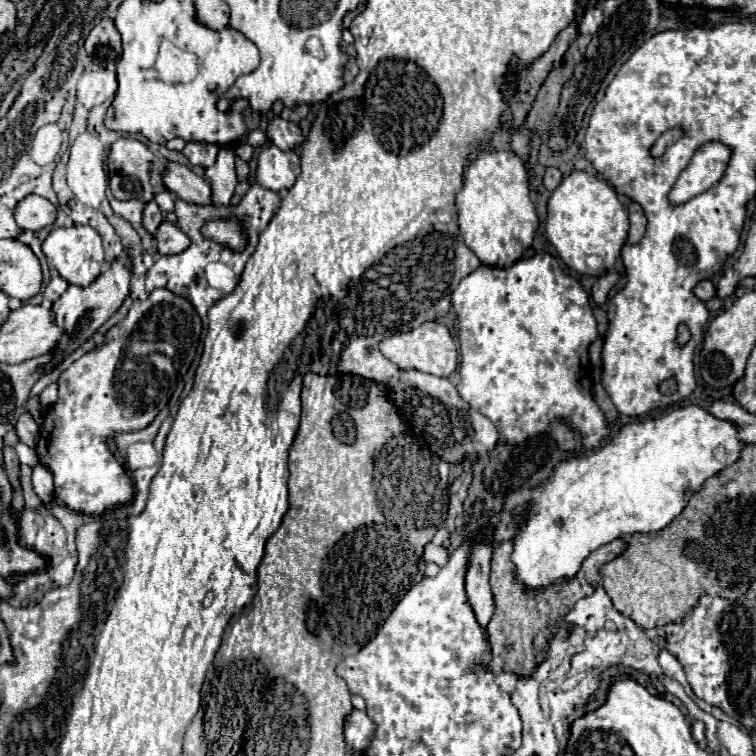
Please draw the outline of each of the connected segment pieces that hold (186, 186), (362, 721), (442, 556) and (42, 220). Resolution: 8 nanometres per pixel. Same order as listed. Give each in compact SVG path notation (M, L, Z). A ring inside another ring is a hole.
M167 162L165 176L161 178L165 188L185 202L193 202L193 204L211 202L211 186L201 176L197 176L191 168L179 162Z
M353 710L347 718L345 718L345 724L343 724L343 730L345 730L345 742L351 750L365 750L373 738L373 730L375 730L375 724L371 722L371 718L367 716L365 710Z
M429 542L429 544L425 546L423 558L425 558L425 562L435 562L437 566L443 566L443 564L447 562L449 554L447 554L447 550L445 550L443 546L435 546L435 544Z
M35 194L25 196L15 208L15 222L23 230L37 232L45 226L51 226L55 218L57 218L57 208L49 200Z

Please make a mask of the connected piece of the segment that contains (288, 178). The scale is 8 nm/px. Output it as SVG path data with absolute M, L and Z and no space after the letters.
M269 144L261 150L257 158L257 182L263 188L281 192L295 184L299 176L299 154L297 150L281 150L275 144Z

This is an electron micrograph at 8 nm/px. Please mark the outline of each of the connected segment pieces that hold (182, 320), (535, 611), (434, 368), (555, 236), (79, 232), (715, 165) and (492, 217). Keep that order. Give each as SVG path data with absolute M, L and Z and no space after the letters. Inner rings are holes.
M165 288L153 290L145 300L133 300L127 314L129 316L125 316L105 334L101 346L95 346L91 352L83 354L59 376L59 400L49 408L41 430L43 444L37 444L35 448L39 462L53 474L57 498L67 508L83 514L103 514L107 508L125 504L133 498L129 472L117 462L105 440L119 432L135 432L149 426L167 406L177 382L187 374L199 346L201 318L197 316L193 304L175 292Z
M613 540L613 542L597 548L583 562L581 570L573 578L567 578L561 584L553 584L545 592L527 590L521 584L513 582L515 580L515 566L509 560L511 550L513 550L513 544L511 542L503 542L493 552L493 560L491 560L491 590L493 590L493 600L495 600L495 614L493 614L493 618L491 618L491 622L487 624L485 630L487 630L489 644L491 644L493 656L495 656L493 666L501 666L503 672L511 672L517 678L529 678L533 674L535 666L537 666L533 640L537 636L553 638L557 620L563 618L573 608L573 604L577 604L577 600L581 600L581 598L585 598L585 596L595 592L595 588L601 584L599 568L603 564L607 564L609 560L617 558L625 550L625 542L623 540Z
M425 322L415 330L393 334L379 344L379 350L387 360L397 364L401 370L413 370L415 368L419 372L447 378L457 368L457 346L455 346L447 326L441 322Z
M573 172L563 178L547 202L547 238L561 260L578 274L598 276L611 270L627 242L629 218L615 190L587 172Z
M71 226L71 228L55 228L43 242L43 254L51 268L55 268L61 278L75 286L89 286L99 274L105 262L103 242L97 230L91 226Z
M709 142L697 150L691 164L681 172L677 184L669 192L673 204L683 204L689 198L709 190L719 182L729 162L729 148L717 142Z
M511 150L481 152L467 168L463 190L457 194L459 228L465 244L475 256L497 268L517 262L531 246L539 226L535 206L529 196L529 176L521 158Z

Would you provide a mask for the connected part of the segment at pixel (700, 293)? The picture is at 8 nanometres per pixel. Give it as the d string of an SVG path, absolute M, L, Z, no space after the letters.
M701 280L695 288L693 288L693 294L699 298L699 300L709 300L715 296L715 286L711 280Z

